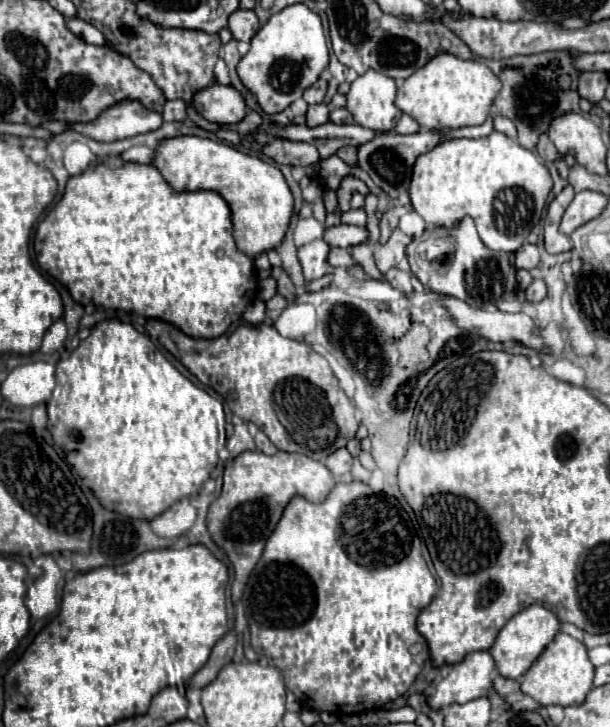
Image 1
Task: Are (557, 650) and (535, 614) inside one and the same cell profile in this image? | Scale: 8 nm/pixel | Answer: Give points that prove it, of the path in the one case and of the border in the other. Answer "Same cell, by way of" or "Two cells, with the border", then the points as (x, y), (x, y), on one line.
Two cells, with the border (520, 679), (539, 659), (539, 656), (546, 651), (547, 646), (558, 635), (558, 631), (560, 631)

